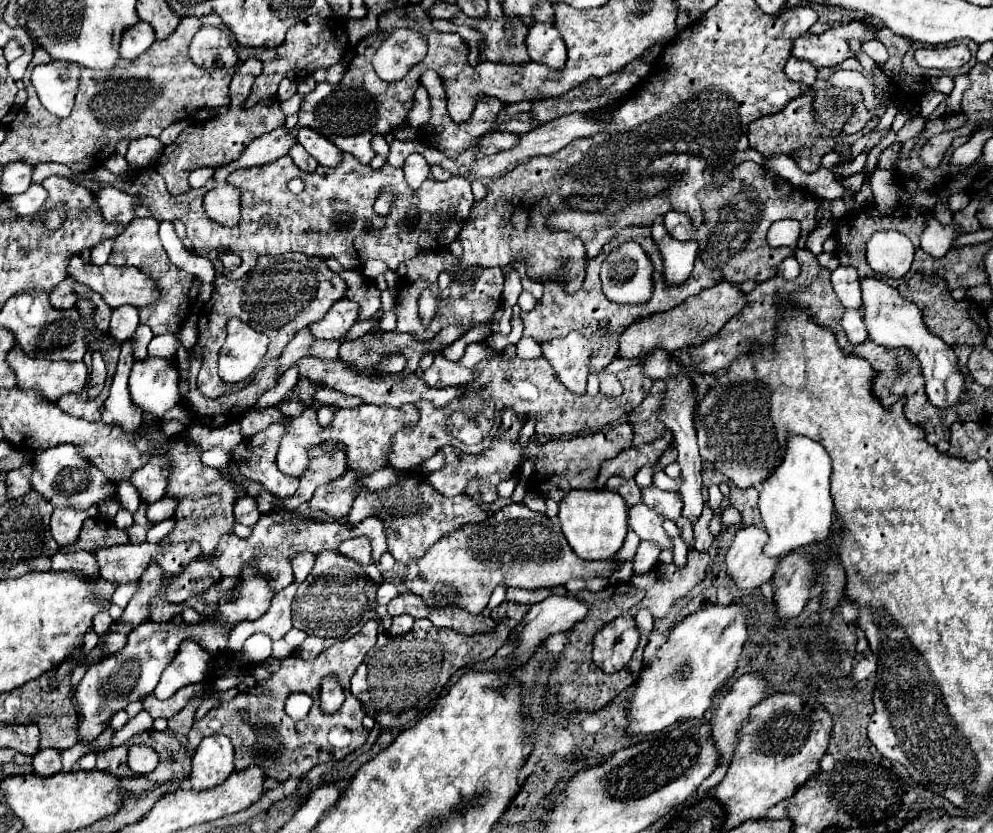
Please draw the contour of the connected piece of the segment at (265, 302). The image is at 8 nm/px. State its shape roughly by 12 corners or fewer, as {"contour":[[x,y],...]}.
{"contour":[[267,255],[217,273],[199,317],[197,387],[217,397],[225,325],[239,317],[279,357],[293,333],[345,297],[319,257]]}

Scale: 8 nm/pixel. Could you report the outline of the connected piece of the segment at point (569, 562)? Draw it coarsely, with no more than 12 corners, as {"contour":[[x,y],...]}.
{"contour":[[509,503],[441,537],[399,579],[479,615],[497,585],[609,577],[557,521]]}

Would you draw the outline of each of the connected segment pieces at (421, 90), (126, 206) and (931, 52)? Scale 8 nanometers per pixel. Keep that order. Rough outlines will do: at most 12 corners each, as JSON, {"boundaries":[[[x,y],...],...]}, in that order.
{"boundaries":[[[423,85],[414,95],[406,121],[412,128],[427,125],[429,95]],[[105,185],[97,195],[107,223],[127,225],[139,197]],[[967,45],[915,51],[921,67],[955,69],[971,59]]]}

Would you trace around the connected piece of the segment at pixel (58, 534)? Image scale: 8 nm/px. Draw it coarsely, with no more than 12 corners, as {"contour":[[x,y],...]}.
{"contour":[[97,507],[85,511],[55,509],[51,515],[53,539],[73,545],[79,539],[87,517],[97,515]]}

